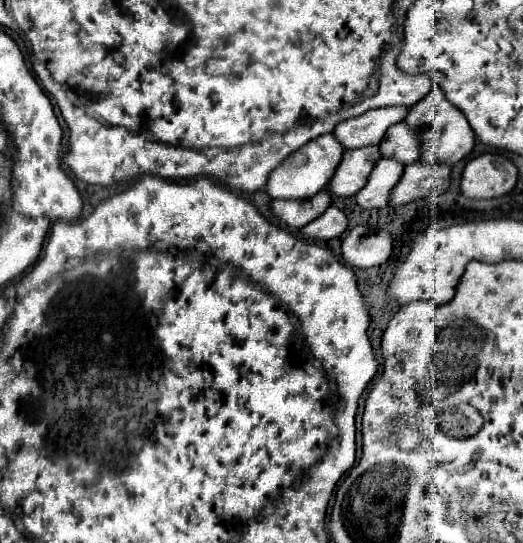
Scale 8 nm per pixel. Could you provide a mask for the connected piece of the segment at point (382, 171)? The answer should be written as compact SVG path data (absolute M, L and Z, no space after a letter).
M380 160L366 186L354 196L356 204L364 210L374 210L374 208L384 208L386 202L388 202L388 192L390 188L396 186L396 180L400 180L404 172L404 166L402 164L396 164L396 160Z

